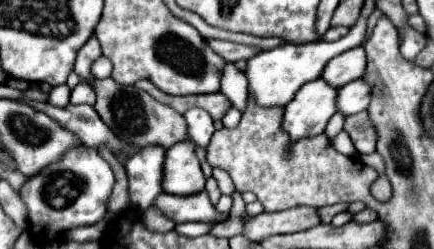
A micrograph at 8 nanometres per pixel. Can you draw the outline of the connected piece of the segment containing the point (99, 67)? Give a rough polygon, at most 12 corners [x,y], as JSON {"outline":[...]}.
{"outline":[[105,56],[91,66],[93,78],[109,78],[111,62]]}

